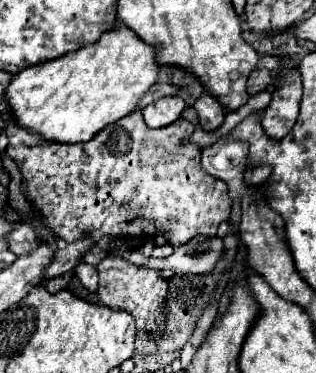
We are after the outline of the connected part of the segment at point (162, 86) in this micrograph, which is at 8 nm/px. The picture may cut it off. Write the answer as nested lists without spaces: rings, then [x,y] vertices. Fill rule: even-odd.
[[[156,83],[146,95],[144,95],[144,101],[140,101],[140,105],[138,105],[138,109],[142,109],[142,107],[146,107],[148,103],[152,103],[152,101],[156,101],[156,99],[160,99],[160,97],[164,97],[164,95],[178,95],[180,93],[180,87],[176,87],[176,85],[168,85],[168,83]]]

